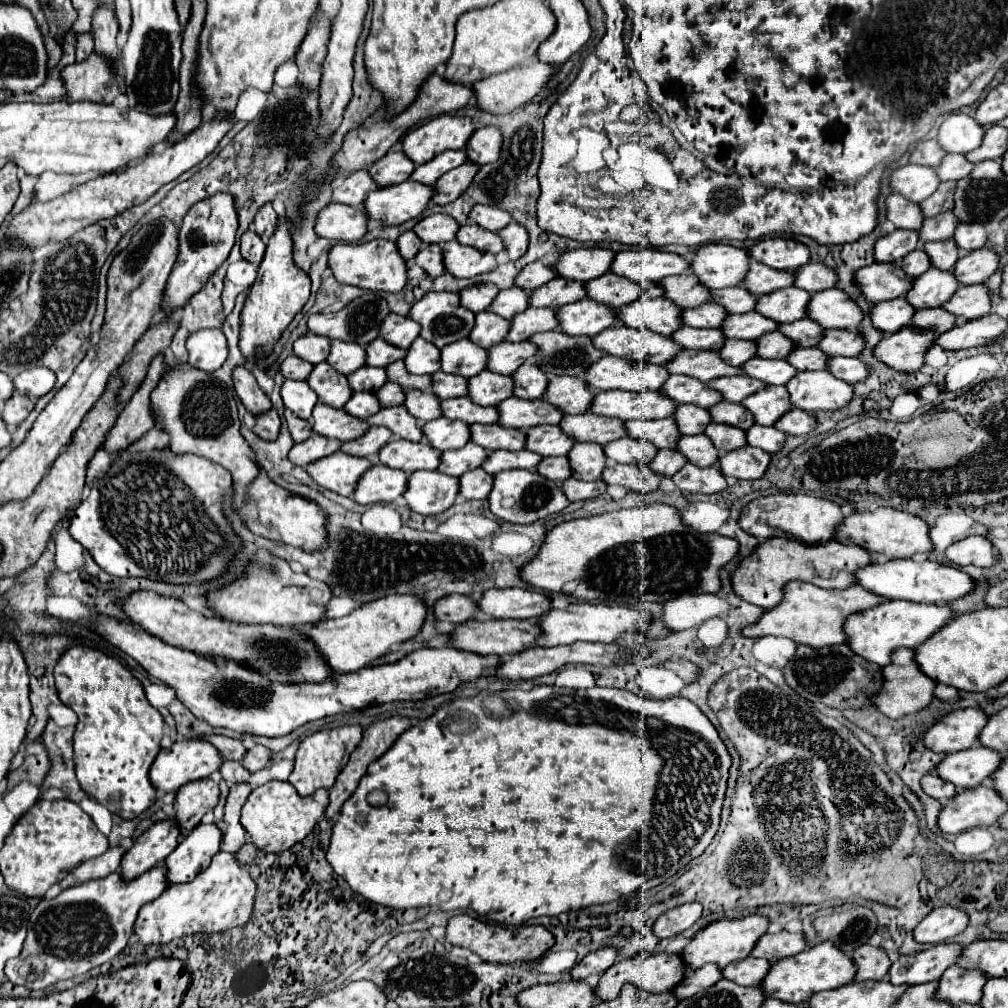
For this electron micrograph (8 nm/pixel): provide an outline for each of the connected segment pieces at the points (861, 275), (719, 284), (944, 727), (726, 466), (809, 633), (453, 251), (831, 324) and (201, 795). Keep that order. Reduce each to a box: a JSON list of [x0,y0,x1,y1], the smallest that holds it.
[[855,262,913,304],[689,244,749,290],[925,708,989,754],[717,446,769,480],[743,582,887,648],[443,240,497,278],[807,288,863,330],[175,778,219,836]]

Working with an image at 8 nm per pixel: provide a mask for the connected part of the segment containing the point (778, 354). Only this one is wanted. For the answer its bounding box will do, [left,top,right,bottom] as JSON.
[757,332,795,358]

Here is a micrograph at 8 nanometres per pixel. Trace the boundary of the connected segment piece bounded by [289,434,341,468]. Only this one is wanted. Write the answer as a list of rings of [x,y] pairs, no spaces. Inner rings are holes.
[[[313,434],[309,436],[307,440],[295,444],[291,450],[289,450],[289,460],[295,464],[295,466],[307,466],[319,458],[325,458],[325,456],[331,456],[333,452],[337,452],[341,446],[339,440],[333,440],[333,438],[323,438],[319,434]]]

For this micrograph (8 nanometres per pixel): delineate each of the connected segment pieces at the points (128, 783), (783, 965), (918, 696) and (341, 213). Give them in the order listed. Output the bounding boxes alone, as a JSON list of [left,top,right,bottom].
[[53,646,165,820],[759,942,855,1004],[873,648,937,718],[315,202,367,242]]

